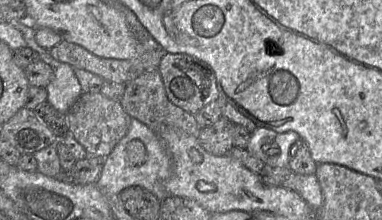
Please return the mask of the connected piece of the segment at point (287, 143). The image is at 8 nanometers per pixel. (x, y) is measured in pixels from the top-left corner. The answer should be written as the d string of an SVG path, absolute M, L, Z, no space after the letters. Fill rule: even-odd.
M265 127L251 132L246 150L272 167L288 167L291 146L301 140L295 131L278 133Z

